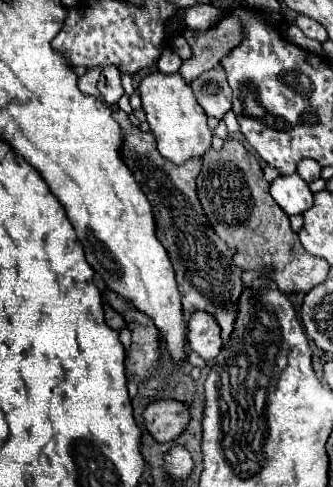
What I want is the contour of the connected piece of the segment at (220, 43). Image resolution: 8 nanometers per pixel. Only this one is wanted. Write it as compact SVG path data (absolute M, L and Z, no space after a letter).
M228 16L206 32L184 30L182 36L192 46L192 58L182 64L180 74L186 82L192 82L204 70L216 68L220 60L242 40L242 24L238 24L234 16Z

